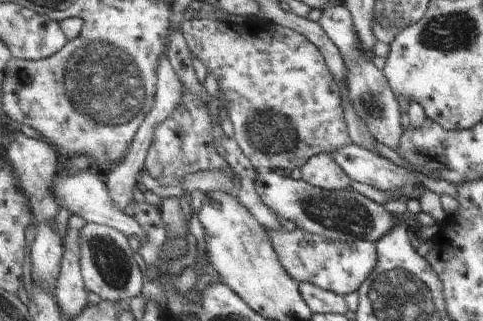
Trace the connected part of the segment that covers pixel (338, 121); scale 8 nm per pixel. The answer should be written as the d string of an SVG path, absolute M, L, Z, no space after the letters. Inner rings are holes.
M186 20L182 24L182 36L188 44L192 60L200 60L208 74L216 80L222 106L232 122L232 138L240 146L242 154L250 160L254 170L290 170L298 172L310 158L330 154L338 146L350 144L352 138L346 128L342 88L330 70L326 56L300 32L278 26L274 22L212 22L212 20Z

